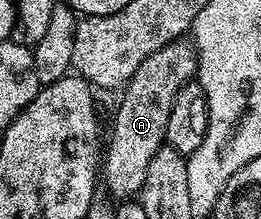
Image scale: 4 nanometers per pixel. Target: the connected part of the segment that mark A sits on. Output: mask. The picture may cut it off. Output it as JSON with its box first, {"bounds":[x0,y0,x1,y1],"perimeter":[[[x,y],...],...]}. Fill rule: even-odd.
{"bounds":[100,41,198,201],"perimeter":[[[175,41],[156,49],[152,57],[145,59],[136,69],[136,73],[130,82],[126,84],[121,92],[122,104],[118,107],[118,112],[114,115],[114,128],[110,131],[110,145],[105,146],[104,158],[100,163],[101,178],[106,178],[106,187],[111,191],[109,194],[115,200],[126,201],[137,196],[142,190],[148,177],[148,165],[152,162],[152,157],[166,143],[166,130],[168,129],[168,113],[172,113],[172,105],[176,101],[178,91],[186,83],[191,82],[198,73],[198,53],[194,49],[193,42]]]}

